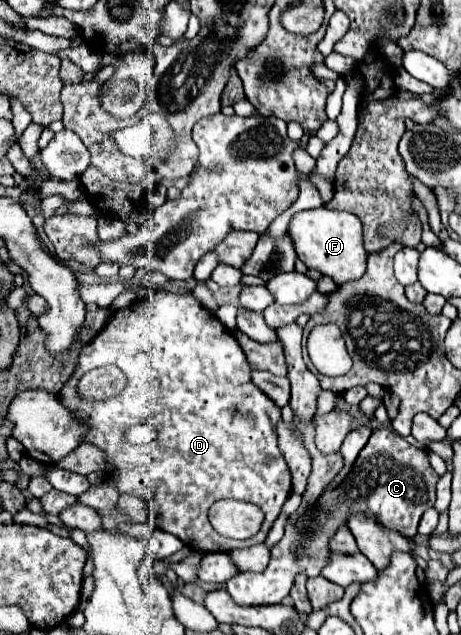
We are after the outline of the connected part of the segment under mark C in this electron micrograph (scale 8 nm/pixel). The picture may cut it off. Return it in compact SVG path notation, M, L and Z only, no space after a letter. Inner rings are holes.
M376 428L368 440L368 446L358 456L358 462L352 466L350 474L336 490L326 490L310 510L302 508L290 518L290 524L300 528L302 536L298 542L278 542L272 550L270 564L262 574L236 574L226 582L226 590L240 606L260 606L260 604L280 604L294 582L298 572L314 578L320 574L322 566L328 562L328 538L334 530L348 522L348 516L354 512L368 512L380 524L400 532L406 538L416 536L418 522L422 514L432 508L436 500L436 482L438 474L428 462L428 454L422 448L408 444L392 428Z

